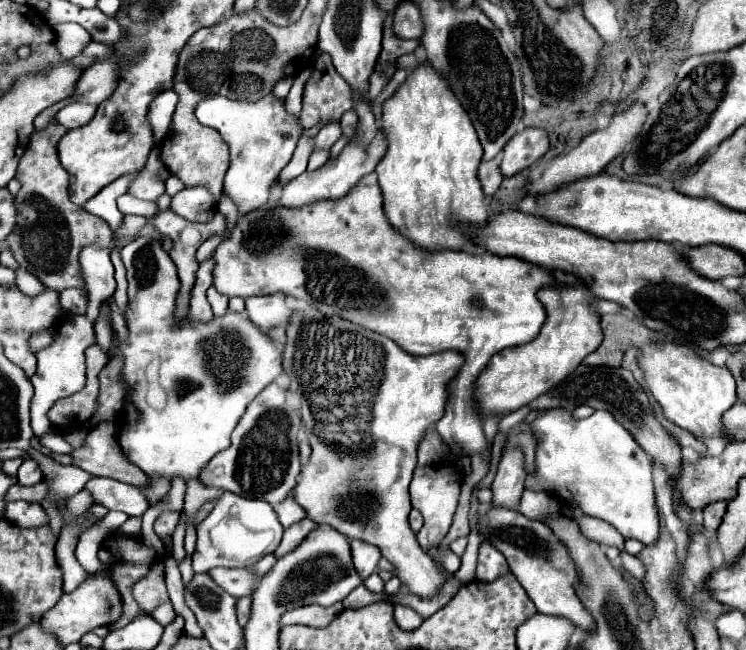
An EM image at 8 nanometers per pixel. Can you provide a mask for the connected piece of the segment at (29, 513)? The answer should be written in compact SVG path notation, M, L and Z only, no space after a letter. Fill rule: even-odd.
M16 501L6 505L6 519L20 529L34 529L48 525L48 515L38 503Z

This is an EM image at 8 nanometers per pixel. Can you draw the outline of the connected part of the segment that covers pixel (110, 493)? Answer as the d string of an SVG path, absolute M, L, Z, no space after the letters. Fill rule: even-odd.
M92 477L86 483L86 489L92 493L96 503L112 511L124 511L126 515L132 515L132 517L142 517L144 511L150 507L142 489L120 483L116 479Z

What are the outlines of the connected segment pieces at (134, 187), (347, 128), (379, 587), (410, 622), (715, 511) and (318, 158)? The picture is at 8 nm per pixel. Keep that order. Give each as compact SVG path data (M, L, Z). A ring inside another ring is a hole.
M154 149L146 161L146 169L132 181L128 193L132 193L138 199L144 201L156 201L162 193L164 193L164 183L156 179L158 169L162 169L162 161L160 161L160 153L158 149Z
M346 111L346 113L340 117L340 125L342 125L344 137L352 139L354 133L356 133L356 127L358 127L358 115L356 115L356 111Z
M373 573L367 579L363 581L364 586L374 592L374 593L382 593L384 592L385 582L381 579L381 577L377 573Z
M396 603L396 605L394 605L394 621L396 621L396 625L398 625L402 631L414 631L414 629L418 629L418 627L422 625L424 619L422 619L414 609Z
M718 501L718 503L710 503L704 507L704 529L714 533L722 521L722 513L726 511L726 503Z
M316 149L316 151L310 155L310 161L308 161L308 171L318 169L318 167L320 167L320 165L324 165L328 159L330 159L330 151L328 151L328 149Z

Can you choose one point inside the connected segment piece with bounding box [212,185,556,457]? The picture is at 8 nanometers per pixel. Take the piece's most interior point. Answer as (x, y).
(330, 253)

